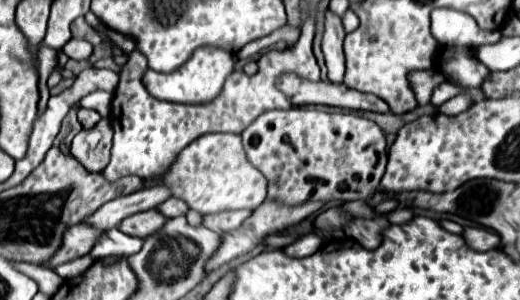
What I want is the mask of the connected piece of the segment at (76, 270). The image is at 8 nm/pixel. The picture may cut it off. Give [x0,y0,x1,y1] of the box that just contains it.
[55,255,93,279]

